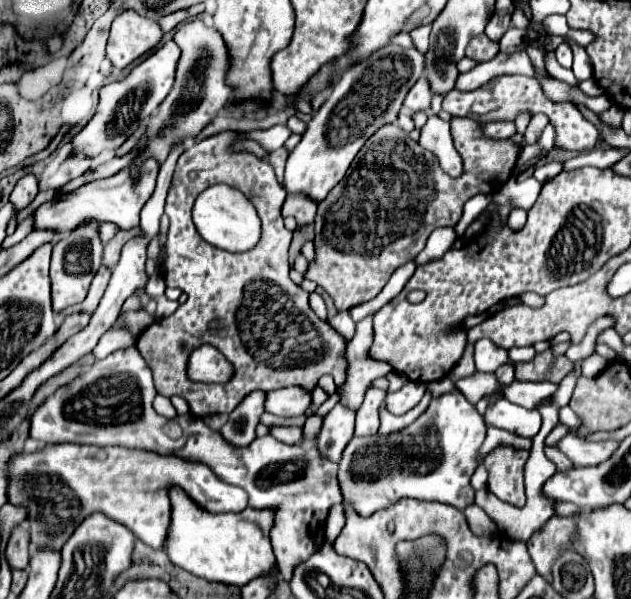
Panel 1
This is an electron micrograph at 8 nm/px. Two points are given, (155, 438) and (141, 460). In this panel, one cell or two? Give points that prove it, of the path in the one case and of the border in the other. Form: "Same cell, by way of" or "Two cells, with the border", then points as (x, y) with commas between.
Two cells, with the border (64, 443), (118, 446), (151, 451), (162, 455), (178, 456), (186, 461), (207, 465), (207, 468), (213, 470), (214, 475), (220, 481), (223, 481)

